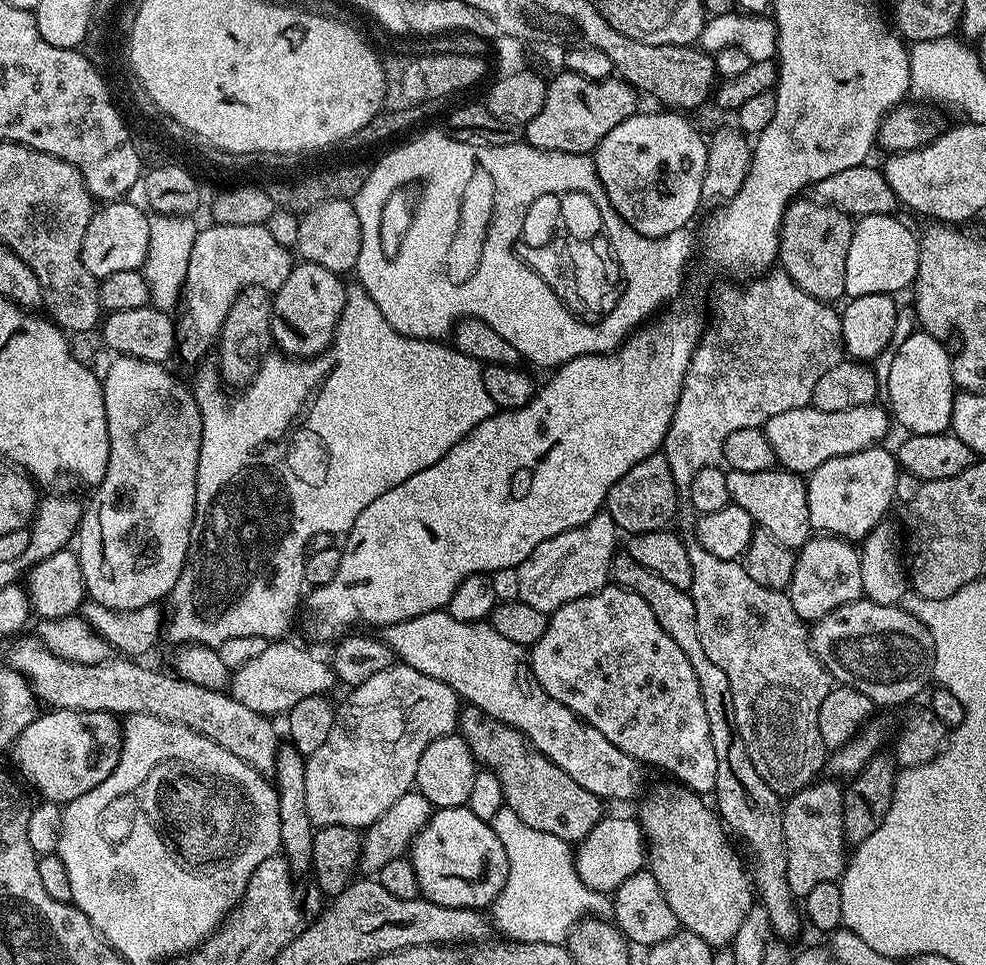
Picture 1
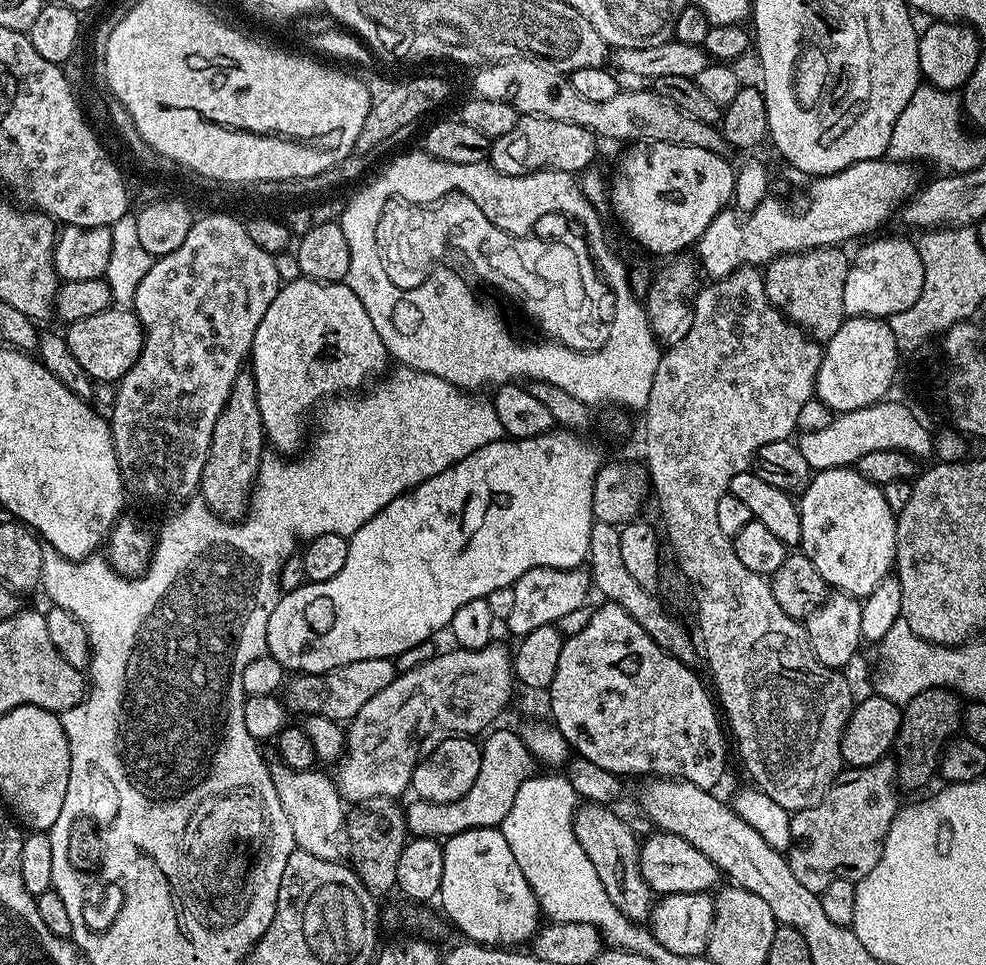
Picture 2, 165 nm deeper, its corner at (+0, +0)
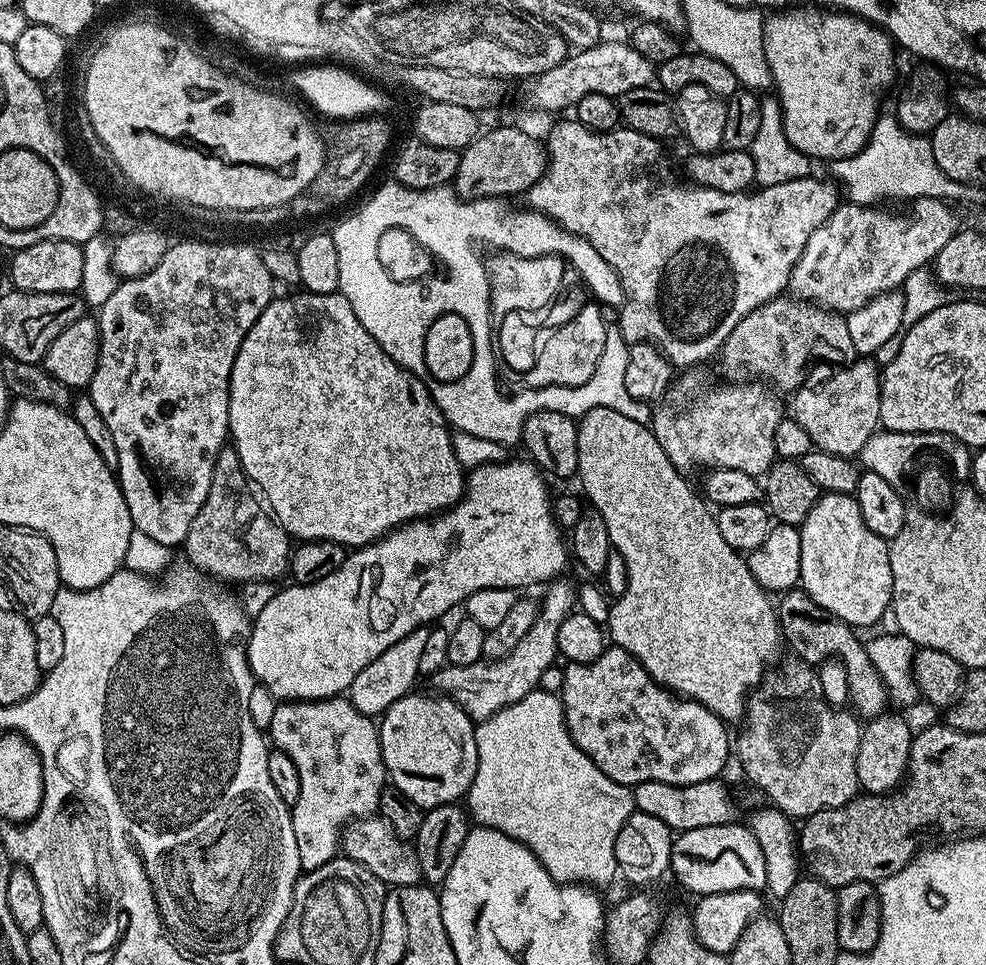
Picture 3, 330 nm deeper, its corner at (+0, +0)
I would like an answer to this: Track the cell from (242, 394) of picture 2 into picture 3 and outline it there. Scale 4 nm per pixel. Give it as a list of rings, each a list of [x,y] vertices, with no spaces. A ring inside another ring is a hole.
[[[224,447],[214,464],[210,494],[206,494],[206,502],[202,502],[202,510],[198,510],[198,518],[194,518],[182,545],[182,551],[188,555],[187,563],[225,585],[243,586],[259,580],[276,582],[283,572],[285,575],[289,571],[293,547],[288,533],[266,511],[236,449]]]

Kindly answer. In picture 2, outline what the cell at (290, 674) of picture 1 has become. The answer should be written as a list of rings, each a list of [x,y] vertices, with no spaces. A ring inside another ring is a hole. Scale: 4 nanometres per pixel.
[[[370,658],[362,662],[350,662],[346,666],[335,668],[319,676],[293,675],[287,681],[282,696],[289,709],[297,708],[308,716],[321,716],[337,722],[347,722],[353,720],[358,710],[362,710],[362,706],[366,706],[366,702],[370,702],[370,698],[374,698],[378,690],[390,686],[390,682],[394,682],[397,675],[392,660]]]

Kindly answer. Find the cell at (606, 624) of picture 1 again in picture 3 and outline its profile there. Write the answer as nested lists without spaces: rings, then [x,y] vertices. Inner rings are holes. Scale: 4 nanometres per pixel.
[[[608,646],[605,647],[604,653],[596,661],[589,664],[569,663],[563,671],[564,681],[561,682],[558,695],[564,704],[564,717],[566,718],[566,726],[568,727],[570,738],[574,738],[578,750],[582,750],[582,754],[586,754],[591,758],[594,766],[598,766],[598,770],[602,770],[602,774],[609,776],[615,784],[635,786],[642,782],[666,782],[673,783],[674,786],[690,786],[692,783],[717,779],[721,775],[719,772],[723,770],[728,756],[730,760],[730,736],[728,740],[728,732],[724,729],[727,728],[725,721],[718,719],[715,714],[710,710],[706,710],[706,706],[702,706],[697,700],[689,700],[683,696],[677,696],[676,693],[669,692],[661,684],[657,684],[656,681],[648,677],[648,672],[645,668],[626,650]]]

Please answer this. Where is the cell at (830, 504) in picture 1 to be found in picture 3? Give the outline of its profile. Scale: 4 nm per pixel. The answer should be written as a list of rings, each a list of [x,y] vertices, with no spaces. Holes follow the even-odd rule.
[[[825,492],[814,502],[814,510],[799,525],[802,538],[800,584],[829,616],[837,616],[853,630],[879,622],[892,602],[889,541],[874,534],[862,522],[855,495]]]

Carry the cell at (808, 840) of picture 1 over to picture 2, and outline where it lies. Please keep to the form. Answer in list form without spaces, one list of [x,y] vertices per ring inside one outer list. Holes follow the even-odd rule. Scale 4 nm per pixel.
[[[892,758],[865,768],[845,767],[822,800],[806,810],[791,813],[792,844],[786,855],[794,878],[798,878],[806,890],[819,894],[830,882],[855,882],[878,866],[890,822],[894,822],[898,811],[897,767],[897,761]]]

